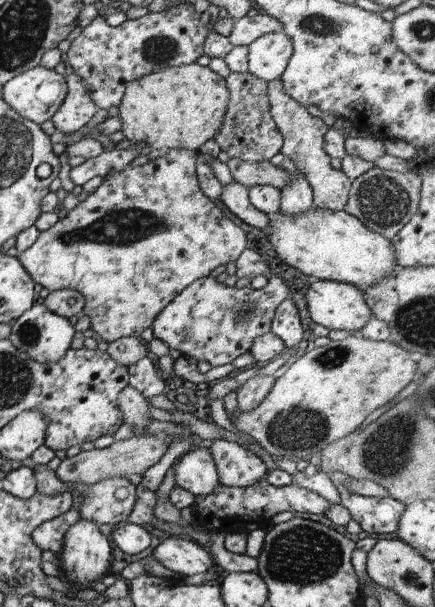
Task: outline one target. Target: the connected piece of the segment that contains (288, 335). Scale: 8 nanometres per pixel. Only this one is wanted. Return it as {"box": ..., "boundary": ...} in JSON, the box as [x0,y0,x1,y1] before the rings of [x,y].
{"box":[271,297,303,347],"boundary":[[[287,297],[277,307],[271,321],[271,331],[281,338],[285,347],[294,347],[301,342],[303,328],[292,299]]]}

